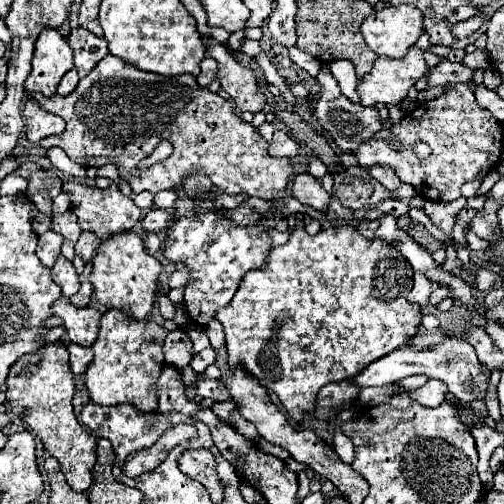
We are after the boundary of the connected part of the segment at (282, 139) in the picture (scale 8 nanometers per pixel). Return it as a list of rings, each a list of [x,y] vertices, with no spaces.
[[[275,131],[275,133],[273,133],[273,139],[269,141],[267,153],[269,153],[271,157],[289,157],[289,159],[301,155],[299,145],[297,145],[285,131]]]

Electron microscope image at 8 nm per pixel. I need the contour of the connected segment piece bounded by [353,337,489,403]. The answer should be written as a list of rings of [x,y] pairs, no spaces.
[[[447,337],[437,347],[425,349],[425,351],[415,351],[407,343],[401,349],[373,361],[369,367],[365,367],[365,371],[361,371],[361,375],[353,377],[353,383],[357,383],[357,387],[373,387],[373,385],[395,383],[409,375],[427,375],[431,379],[445,381],[449,385],[449,393],[453,393],[461,403],[471,403],[471,401],[487,397],[489,377],[483,375],[475,349],[467,341],[457,339],[457,337]]]

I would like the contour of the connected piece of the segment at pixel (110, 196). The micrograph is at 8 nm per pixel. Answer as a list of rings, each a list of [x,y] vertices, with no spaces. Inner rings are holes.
[[[65,181],[65,193],[71,199],[71,209],[73,209],[73,213],[79,219],[77,223],[79,223],[81,231],[91,231],[101,241],[107,239],[113,233],[129,231],[139,221],[139,217],[141,217],[141,211],[133,203],[133,199],[125,197],[115,183],[111,183],[107,189],[97,189],[97,187],[87,187],[87,185],[81,185],[81,183]]]

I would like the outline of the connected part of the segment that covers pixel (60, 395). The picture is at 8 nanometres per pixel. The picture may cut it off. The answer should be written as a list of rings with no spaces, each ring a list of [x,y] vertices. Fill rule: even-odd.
[[[57,341],[45,345],[41,351],[33,355],[23,355],[13,363],[7,377],[7,409],[17,419],[21,419],[29,431],[41,439],[45,449],[61,463],[61,471],[69,483],[69,487],[77,493],[87,493],[91,487],[91,469],[95,465],[95,443],[97,437],[89,433],[75,419],[71,399],[75,393],[73,373],[69,369],[69,351]]]

